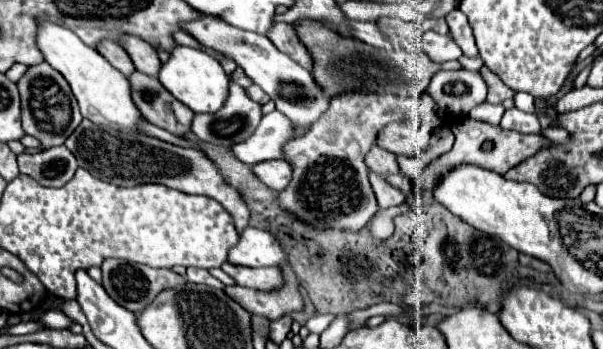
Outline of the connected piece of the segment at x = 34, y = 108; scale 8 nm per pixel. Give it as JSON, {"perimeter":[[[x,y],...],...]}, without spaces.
{"perimeter":[[[47,62],[29,66],[27,72],[17,82],[21,94],[21,114],[23,114],[23,130],[29,136],[41,140],[41,148],[53,148],[67,140],[67,136],[81,124],[81,114],[77,100],[67,84],[67,80]]]}

